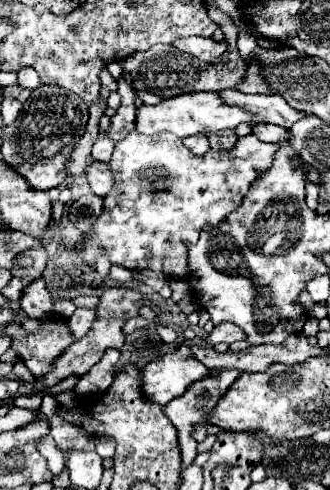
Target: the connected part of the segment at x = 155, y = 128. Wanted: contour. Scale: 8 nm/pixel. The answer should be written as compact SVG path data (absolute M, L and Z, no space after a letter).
M192 92L192 94L180 94L172 98L164 98L156 106L140 106L136 112L136 130L144 136L156 136L160 132L170 132L178 138L186 138L198 132L216 132L224 128L236 128L240 122L254 122L254 116L246 110L226 106L216 92Z

